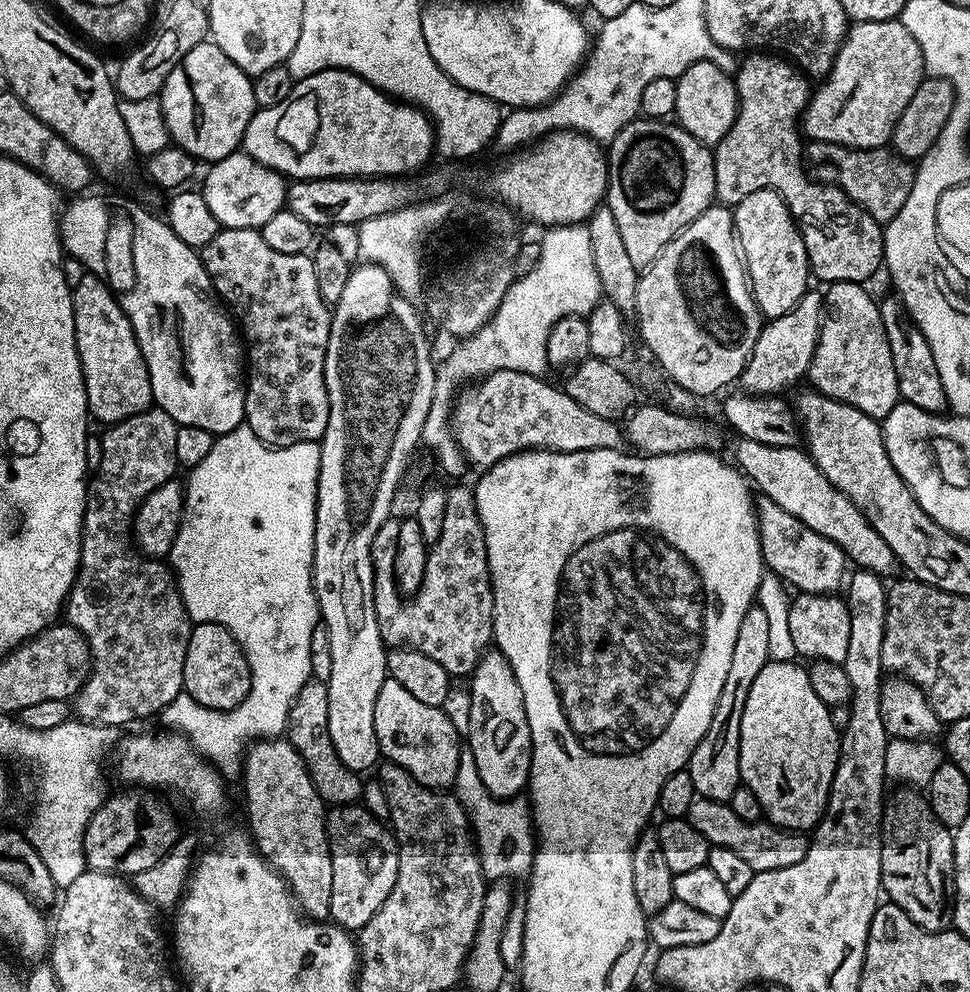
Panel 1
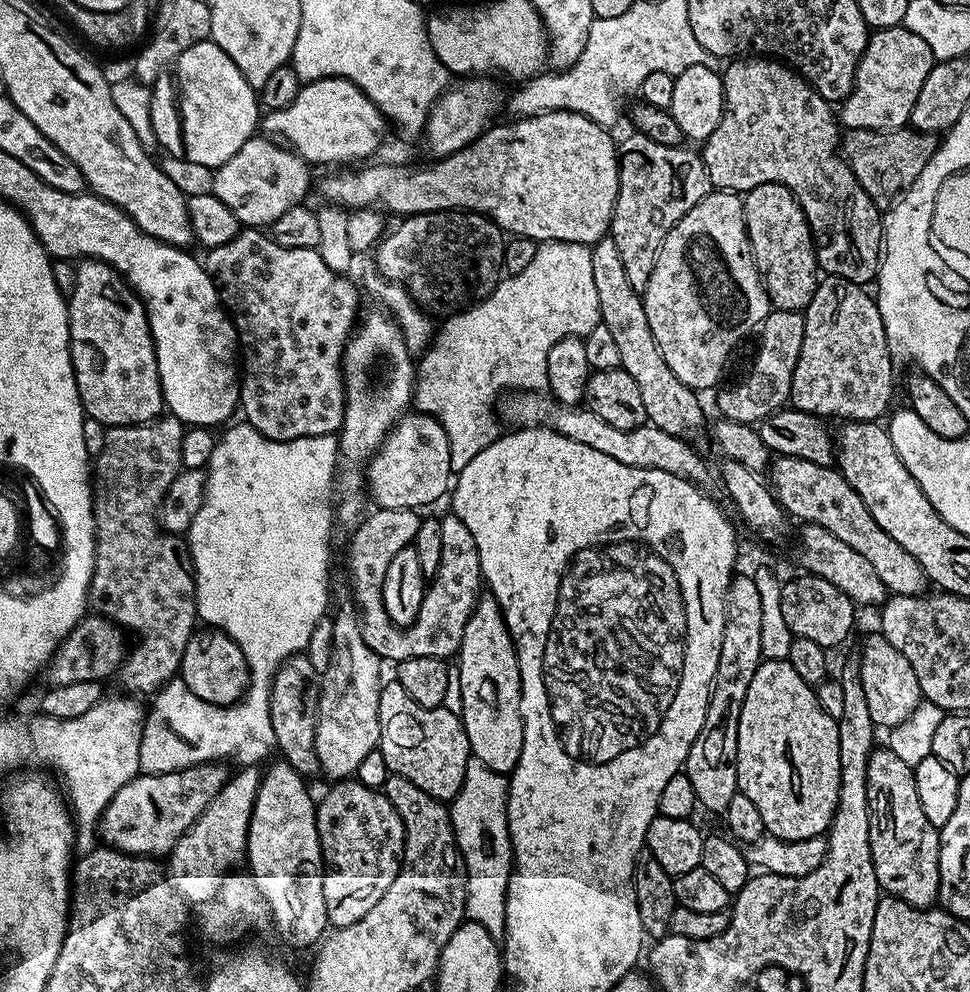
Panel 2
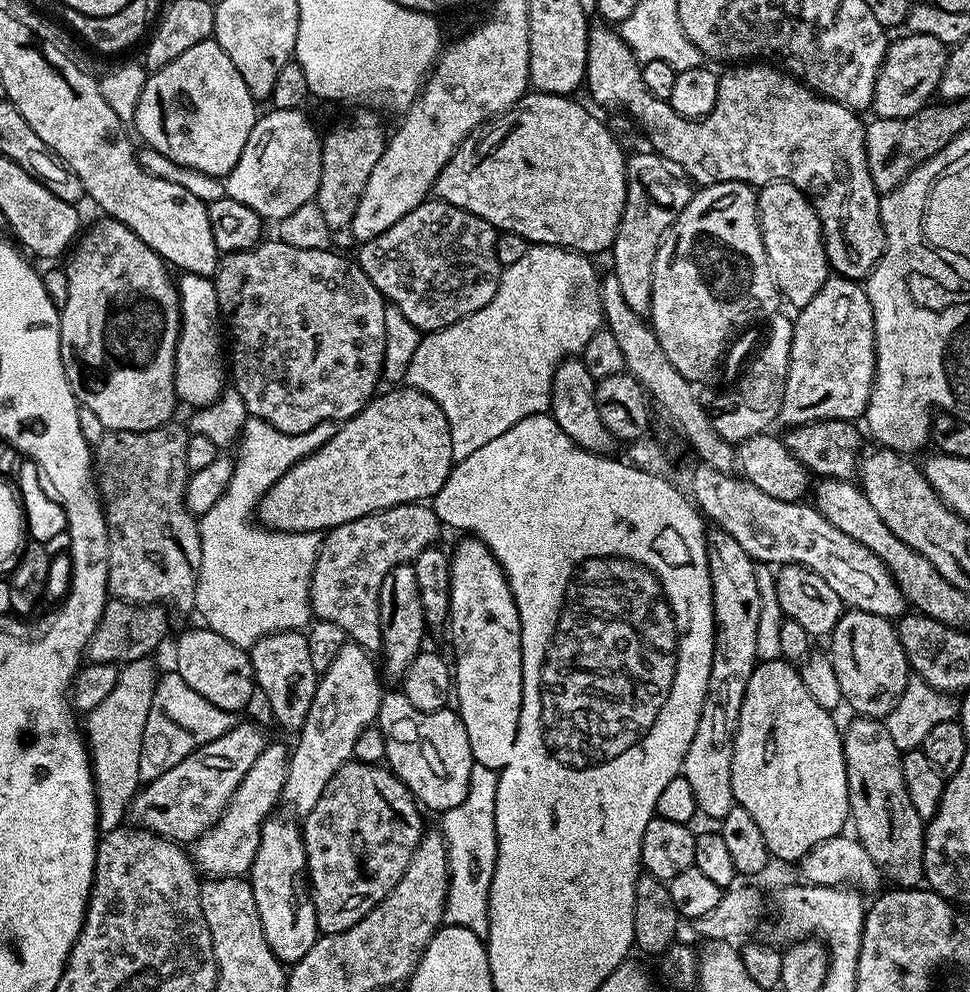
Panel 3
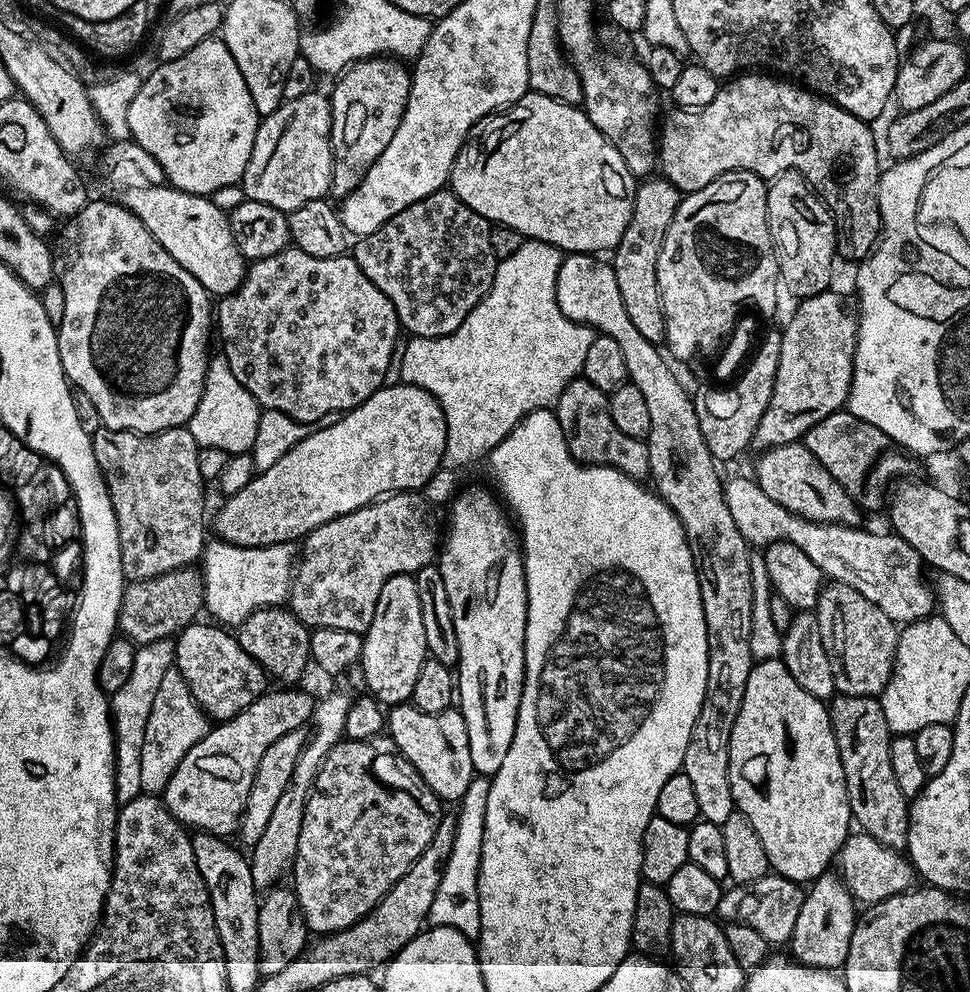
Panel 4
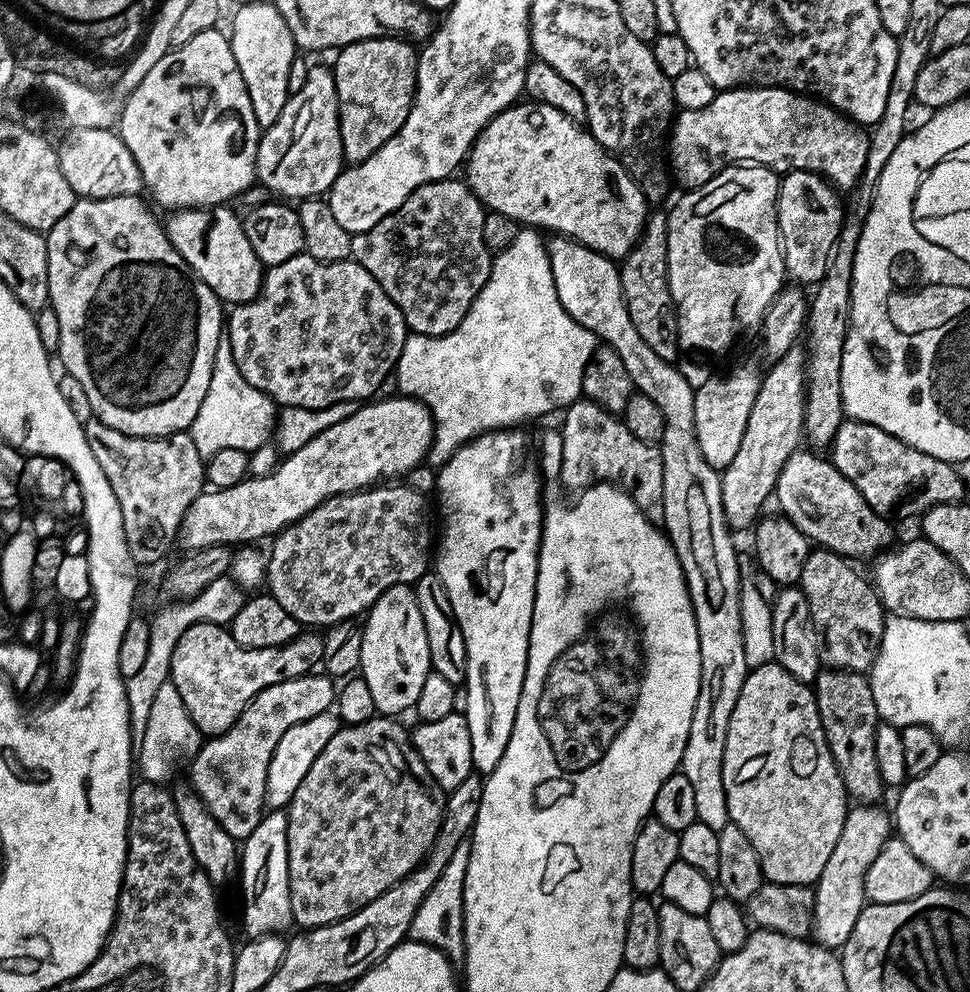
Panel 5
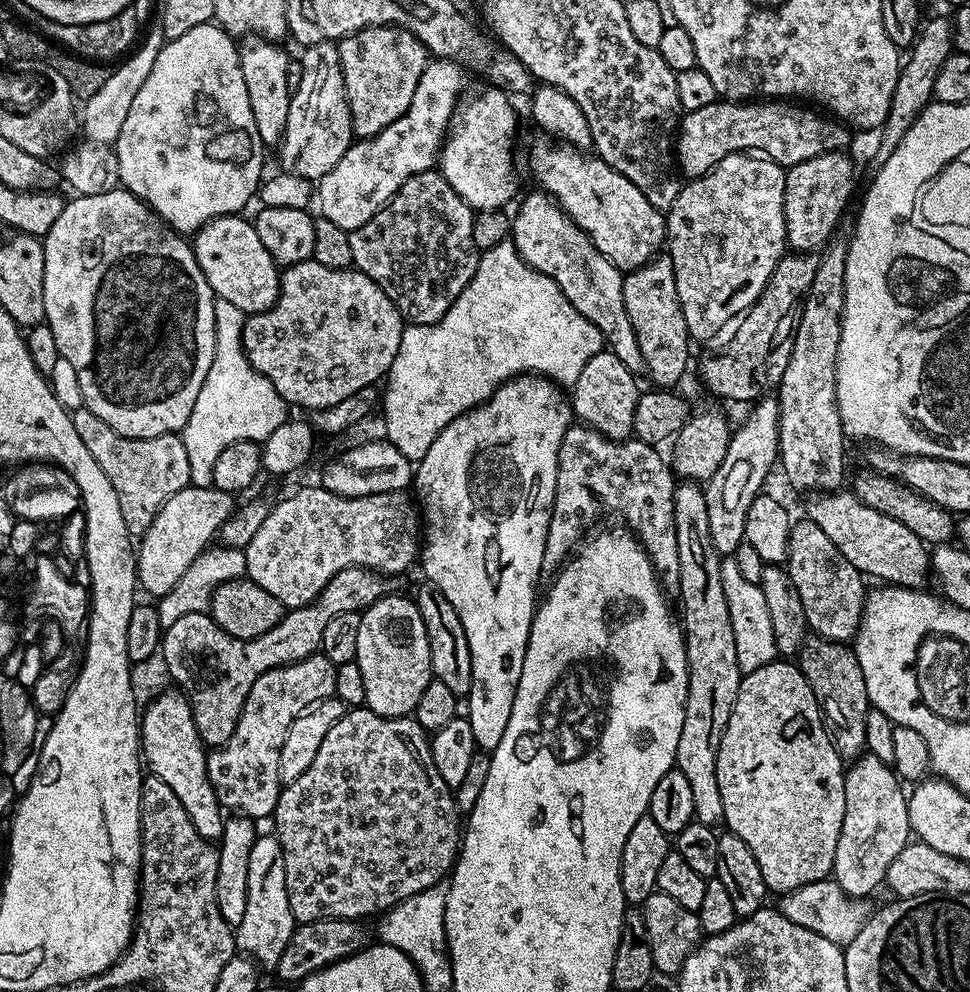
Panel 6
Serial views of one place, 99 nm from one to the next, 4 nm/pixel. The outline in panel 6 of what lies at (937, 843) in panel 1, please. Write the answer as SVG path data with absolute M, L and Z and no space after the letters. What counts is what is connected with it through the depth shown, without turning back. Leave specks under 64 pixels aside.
M812 634L800 647L798 667L806 682L810 682L810 690L814 690L814 698L828 727L828 737L840 759L851 762L857 756L865 755L866 714L870 705L866 694L866 678L862 678L862 666L858 666L855 651L847 643Z

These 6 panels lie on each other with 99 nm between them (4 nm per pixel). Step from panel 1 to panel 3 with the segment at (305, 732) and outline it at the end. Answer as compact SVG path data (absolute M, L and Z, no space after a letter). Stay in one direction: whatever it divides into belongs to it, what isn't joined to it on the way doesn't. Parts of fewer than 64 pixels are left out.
M303 631L275 632L266 634L257 644L250 649L252 657L252 673L256 675L256 686L259 695L268 699L268 708L272 716L291 734L299 733L300 728L306 722L306 714L310 714L310 706L314 702L314 694L318 683L318 674L310 662L310 642Z

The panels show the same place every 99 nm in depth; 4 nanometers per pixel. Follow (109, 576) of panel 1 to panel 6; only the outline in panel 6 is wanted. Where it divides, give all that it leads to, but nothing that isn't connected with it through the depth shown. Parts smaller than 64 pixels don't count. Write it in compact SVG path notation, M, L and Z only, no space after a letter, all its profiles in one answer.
M77 408L77 412L71 413L74 430L78 430L78 438L82 438L94 462L102 466L102 474L110 478L110 486L114 486L114 494L118 494L118 507L122 509L122 522L126 522L128 535L139 538L150 522L154 522L164 503L178 494L178 490L192 484L190 454L186 454L183 435L167 432L158 438L130 438L106 426L89 408Z

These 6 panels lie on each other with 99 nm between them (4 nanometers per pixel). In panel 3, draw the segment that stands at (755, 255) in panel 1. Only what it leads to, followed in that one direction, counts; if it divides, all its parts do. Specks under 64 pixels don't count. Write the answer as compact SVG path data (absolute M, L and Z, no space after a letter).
M775 180L763 185L756 193L756 205L762 242L766 246L766 258L772 267L776 286L781 297L793 304L793 309L802 309L830 279L818 214L804 192L785 180Z

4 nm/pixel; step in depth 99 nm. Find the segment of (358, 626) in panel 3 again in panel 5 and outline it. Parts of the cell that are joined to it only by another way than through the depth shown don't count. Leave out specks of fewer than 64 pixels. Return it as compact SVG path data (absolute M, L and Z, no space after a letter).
M382 484L365 488L359 492L347 492L344 496L332 496L326 502L319 504L314 510L310 510L310 514L306 514L301 520L295 520L289 528L283 528L276 533L271 541L271 544L273 543L272 553L269 551L266 556L266 588L271 596L276 599L278 606L282 606L282 610L286 610L286 614L293 616L301 626L315 626L317 629L324 630L333 624L341 624L343 620L363 617L371 608L373 602L390 586L414 584L417 578L427 572L432 546L432 541L430 542L430 510L426 502L427 497L423 493L415 491L411 488L411 485L394 485Z

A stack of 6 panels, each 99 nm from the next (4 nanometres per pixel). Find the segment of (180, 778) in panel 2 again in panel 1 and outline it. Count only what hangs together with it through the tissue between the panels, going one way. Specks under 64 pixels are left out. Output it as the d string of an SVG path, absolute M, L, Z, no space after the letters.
M120 790L117 796L109 795L104 804L90 818L84 835L84 862L94 872L115 872L125 878L131 878L142 870L150 870L178 839L176 820L168 813L168 804L159 800L159 795L148 790Z

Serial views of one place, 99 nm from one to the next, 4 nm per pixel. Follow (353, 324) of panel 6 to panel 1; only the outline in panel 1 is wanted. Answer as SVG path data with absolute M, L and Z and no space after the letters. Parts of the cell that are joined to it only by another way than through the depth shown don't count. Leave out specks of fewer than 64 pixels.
M221 228L218 235L199 249L199 253L200 261L204 263L204 275L212 279L212 289L238 321L246 345L244 419L250 430L258 434L261 442L274 448L294 446L294 442L323 440L330 422L324 359L330 342L332 314L330 306L318 292L318 278L314 278L311 255L281 254L272 249L260 231L254 228Z

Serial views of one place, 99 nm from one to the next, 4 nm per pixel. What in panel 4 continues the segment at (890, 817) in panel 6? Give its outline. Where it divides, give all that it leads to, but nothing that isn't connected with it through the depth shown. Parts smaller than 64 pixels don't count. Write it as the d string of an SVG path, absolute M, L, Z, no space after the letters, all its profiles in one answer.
M836 874L819 876L811 881L804 893L802 910L798 910L798 922L794 925L790 941L791 959L807 968L843 969L846 954L850 954L850 938L856 929L857 919L857 901L852 899L852 891L844 885L843 879Z

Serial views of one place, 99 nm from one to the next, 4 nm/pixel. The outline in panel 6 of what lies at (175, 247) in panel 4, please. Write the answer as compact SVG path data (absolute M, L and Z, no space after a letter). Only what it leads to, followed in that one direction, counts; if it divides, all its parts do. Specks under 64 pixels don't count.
M240 214L219 216L202 225L191 241L192 253L202 274L206 274L206 282L210 282L213 296L238 306L246 314L265 312L274 306L280 293L281 269L270 258L270 250L262 246L255 223L244 218Z

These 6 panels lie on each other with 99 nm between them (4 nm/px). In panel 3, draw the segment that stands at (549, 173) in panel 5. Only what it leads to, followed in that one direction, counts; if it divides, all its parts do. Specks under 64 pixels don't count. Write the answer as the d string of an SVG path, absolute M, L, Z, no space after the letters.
M535 90L529 91L517 104L513 104L511 108L506 112L500 113L499 116L495 117L491 122L485 122L476 129L475 132L466 137L463 142L456 147L456 153L450 158L450 162L446 162L446 166L438 174L436 179L436 186L434 189L435 195L439 199L450 202L454 206L458 206L462 210L466 210L470 214L478 214L478 218L482 218L486 222L490 222L492 227L499 230L500 232L513 232L514 234L522 234L522 238L526 238L532 244L553 244L559 248L567 248L573 252L582 252L585 254L593 254L592 252L604 252L607 253L612 247L614 238L618 234L618 222L622 222L622 210L626 206L626 190L628 189L628 169L626 167L626 152L620 149L618 141L612 137L612 132L595 116L592 112L587 112L580 104L575 104L575 99L566 96L555 96L554 94L546 94L545 92L538 92Z

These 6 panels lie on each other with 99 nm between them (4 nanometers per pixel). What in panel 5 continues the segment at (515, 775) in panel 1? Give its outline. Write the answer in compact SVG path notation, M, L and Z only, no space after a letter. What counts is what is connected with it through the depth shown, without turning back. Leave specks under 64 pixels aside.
M519 427L499 428L496 432L484 432L473 440L467 440L445 464L436 472L434 497L440 503L440 545L434 548L434 571L442 586L446 586L446 594L450 594L450 606L454 606L454 618L458 618L458 626L465 640L466 666L464 684L468 693L462 696L462 715L470 726L470 746L472 747L472 767L477 773L487 774L502 762L502 754L506 754L506 742L510 742L510 734L514 730L514 718L518 710L518 698L522 694L522 682L526 678L526 662L530 646L530 630L534 614L534 590L538 578L538 554L540 539L544 529L544 506L542 503L542 473L534 459L534 452L528 449L528 436Z

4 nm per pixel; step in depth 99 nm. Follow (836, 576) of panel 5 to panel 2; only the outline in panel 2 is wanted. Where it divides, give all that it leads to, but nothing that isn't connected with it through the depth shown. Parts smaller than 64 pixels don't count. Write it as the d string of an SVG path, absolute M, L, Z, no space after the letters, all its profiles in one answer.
M873 634L865 640L858 663L863 697L866 698L871 720L882 730L896 728L910 716L923 699L921 686L910 667L910 662L894 649L884 636Z

